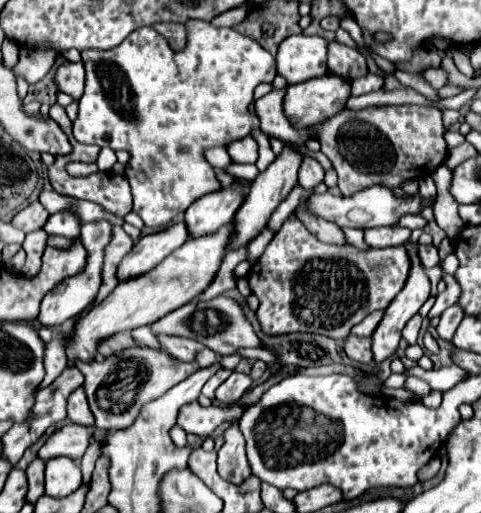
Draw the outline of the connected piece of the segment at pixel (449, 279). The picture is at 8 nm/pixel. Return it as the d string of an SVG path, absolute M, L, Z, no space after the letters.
M442 271L442 279L446 283L446 290L436 296L436 301L428 313L428 318L440 317L444 310L455 304L461 293L461 289L455 278Z

